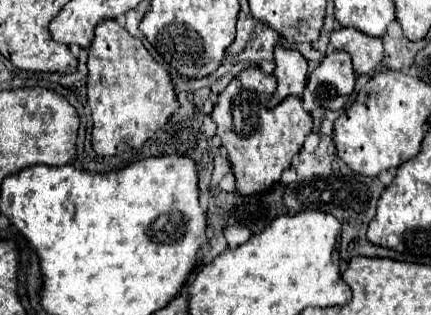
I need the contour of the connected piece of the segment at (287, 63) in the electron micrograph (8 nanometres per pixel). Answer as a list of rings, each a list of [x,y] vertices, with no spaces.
[[[277,45],[275,65],[273,75],[277,77],[277,89],[269,100],[269,107],[275,107],[289,95],[301,97],[307,85],[307,61],[299,51]]]

